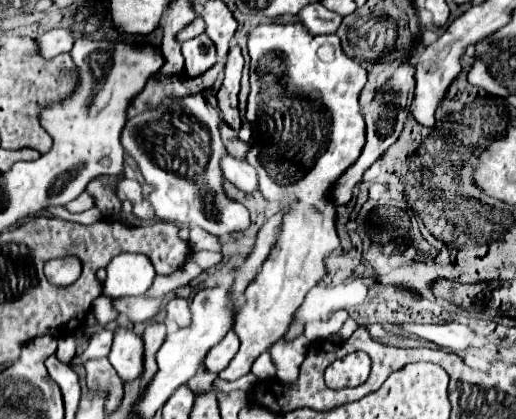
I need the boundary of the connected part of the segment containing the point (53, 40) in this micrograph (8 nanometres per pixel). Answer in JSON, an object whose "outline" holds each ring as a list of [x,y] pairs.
{"outline":[[[51,29],[51,31],[43,33],[41,37],[37,37],[37,41],[39,41],[41,55],[51,59],[55,55],[71,51],[71,47],[75,43],[75,37],[67,29]]]}

